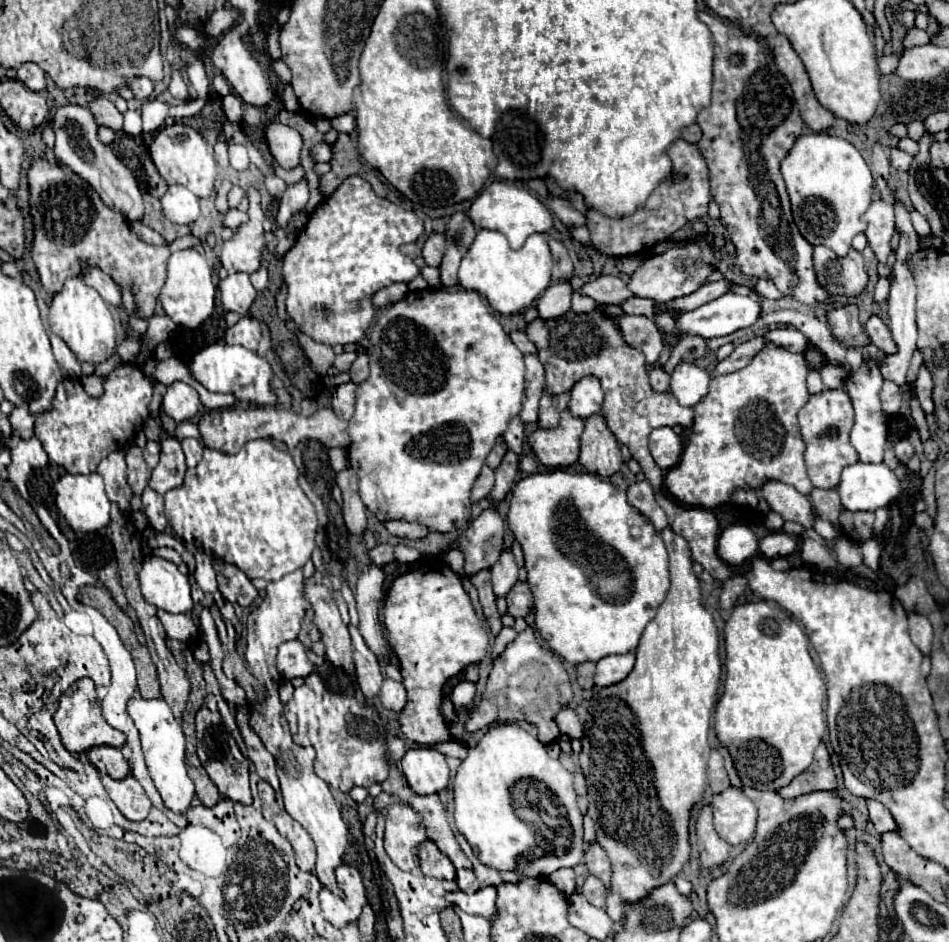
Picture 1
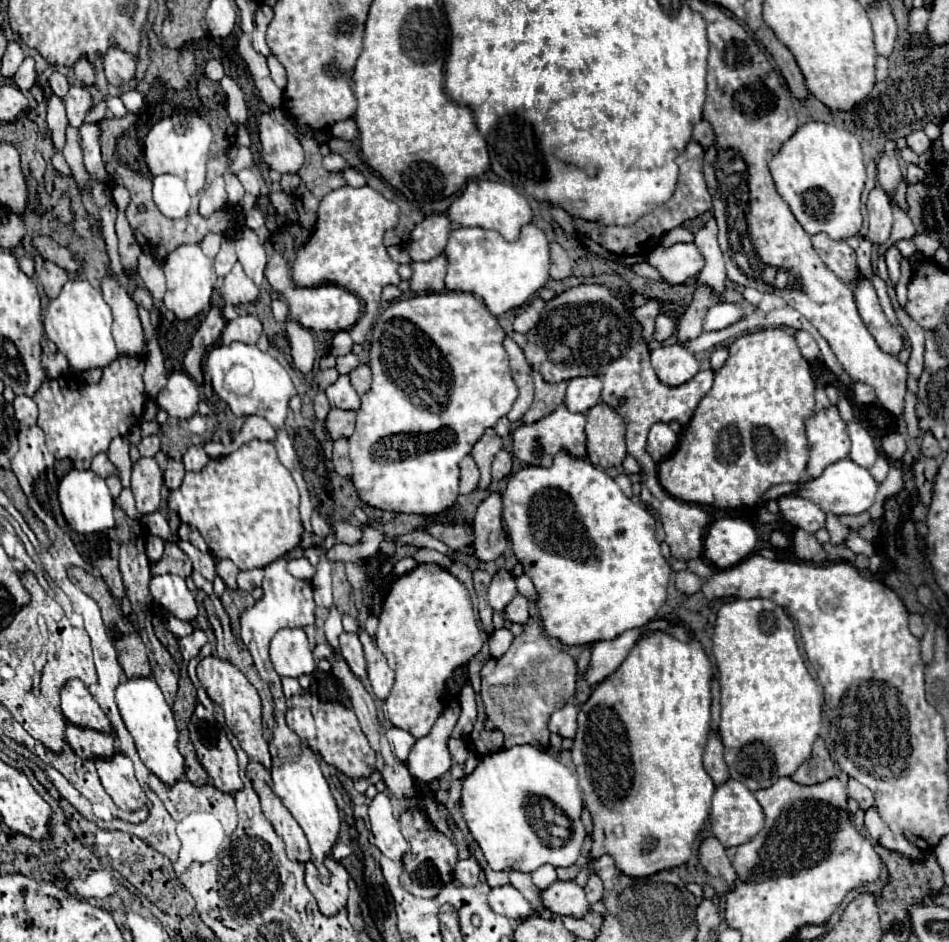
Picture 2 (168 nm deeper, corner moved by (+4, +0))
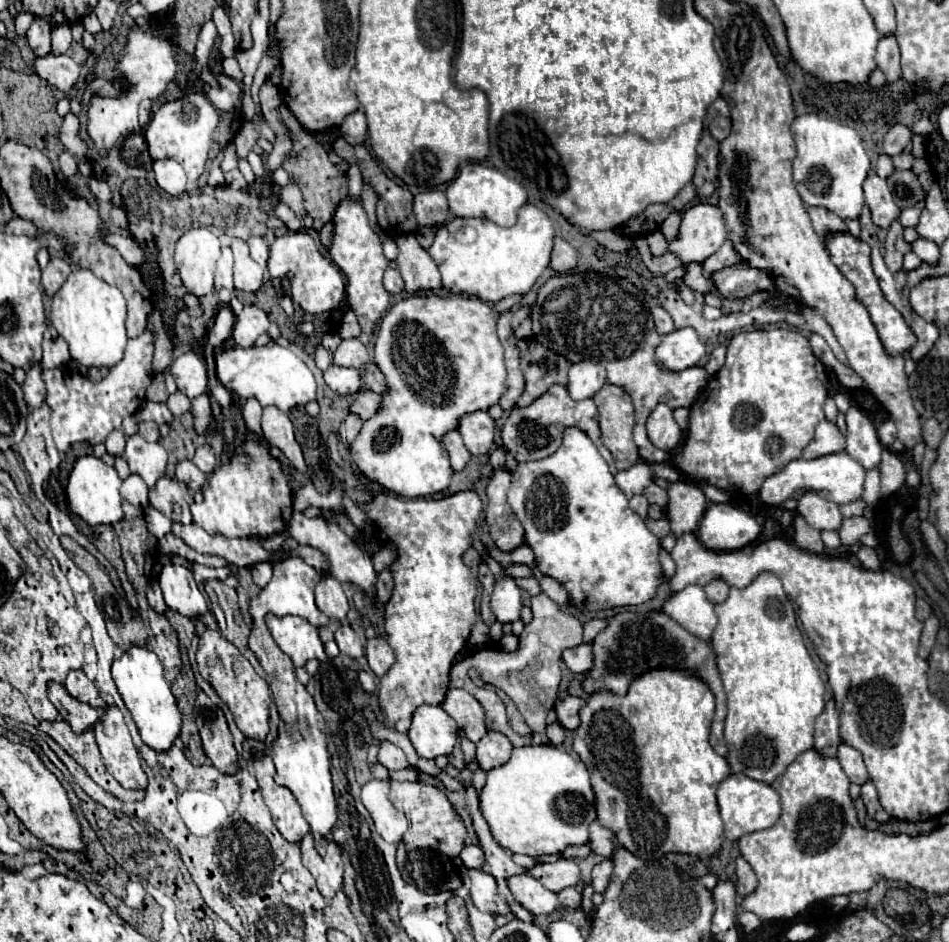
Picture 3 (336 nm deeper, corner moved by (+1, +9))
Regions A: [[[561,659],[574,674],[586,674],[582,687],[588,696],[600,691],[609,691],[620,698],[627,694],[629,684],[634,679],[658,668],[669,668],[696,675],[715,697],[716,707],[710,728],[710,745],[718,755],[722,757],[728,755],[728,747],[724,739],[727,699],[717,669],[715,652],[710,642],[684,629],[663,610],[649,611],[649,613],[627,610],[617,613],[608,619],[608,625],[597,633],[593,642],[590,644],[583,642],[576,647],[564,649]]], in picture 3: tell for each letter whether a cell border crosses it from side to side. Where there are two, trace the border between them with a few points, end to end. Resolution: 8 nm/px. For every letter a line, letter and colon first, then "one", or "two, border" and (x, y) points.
A: two, border (590, 643), (592, 664), (586, 673)

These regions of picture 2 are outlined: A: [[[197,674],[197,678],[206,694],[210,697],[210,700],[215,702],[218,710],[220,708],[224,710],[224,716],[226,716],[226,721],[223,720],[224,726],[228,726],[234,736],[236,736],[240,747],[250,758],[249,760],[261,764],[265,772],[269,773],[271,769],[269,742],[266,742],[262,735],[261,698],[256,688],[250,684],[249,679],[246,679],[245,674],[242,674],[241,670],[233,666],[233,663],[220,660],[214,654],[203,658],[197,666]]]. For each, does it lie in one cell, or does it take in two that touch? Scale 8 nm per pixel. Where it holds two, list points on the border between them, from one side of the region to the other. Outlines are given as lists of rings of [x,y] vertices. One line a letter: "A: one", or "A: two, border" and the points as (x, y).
A: one

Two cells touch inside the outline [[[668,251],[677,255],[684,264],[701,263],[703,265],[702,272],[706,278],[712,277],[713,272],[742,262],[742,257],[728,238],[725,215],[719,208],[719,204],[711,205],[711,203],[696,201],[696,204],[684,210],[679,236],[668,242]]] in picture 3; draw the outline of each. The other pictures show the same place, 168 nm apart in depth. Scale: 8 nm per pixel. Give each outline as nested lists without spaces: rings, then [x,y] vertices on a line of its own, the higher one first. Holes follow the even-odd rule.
[[[696,201],[692,207],[684,210],[679,229],[679,236],[668,242],[668,251],[677,255],[684,264],[703,263],[710,255],[716,253],[728,239],[725,215],[719,204],[711,205]]]
[[[728,238],[716,253],[710,255],[710,257],[702,263],[702,272],[704,273],[704,277],[710,278],[713,272],[739,264],[739,262],[742,262],[742,257],[740,257],[739,252],[734,249],[733,242]]]

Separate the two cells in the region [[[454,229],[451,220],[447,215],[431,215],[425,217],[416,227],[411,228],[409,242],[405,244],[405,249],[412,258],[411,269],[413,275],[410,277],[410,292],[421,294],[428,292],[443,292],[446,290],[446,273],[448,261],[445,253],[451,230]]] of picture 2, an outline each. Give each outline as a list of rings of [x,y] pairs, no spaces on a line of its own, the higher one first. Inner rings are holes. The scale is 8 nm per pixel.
[[[447,215],[424,216],[416,227],[411,228],[409,242],[405,244],[412,262],[429,262],[437,258],[445,251],[453,229]]]
[[[445,251],[429,262],[411,262],[413,275],[410,277],[410,292],[421,294],[428,292],[443,292],[446,290],[446,273],[448,261]]]

